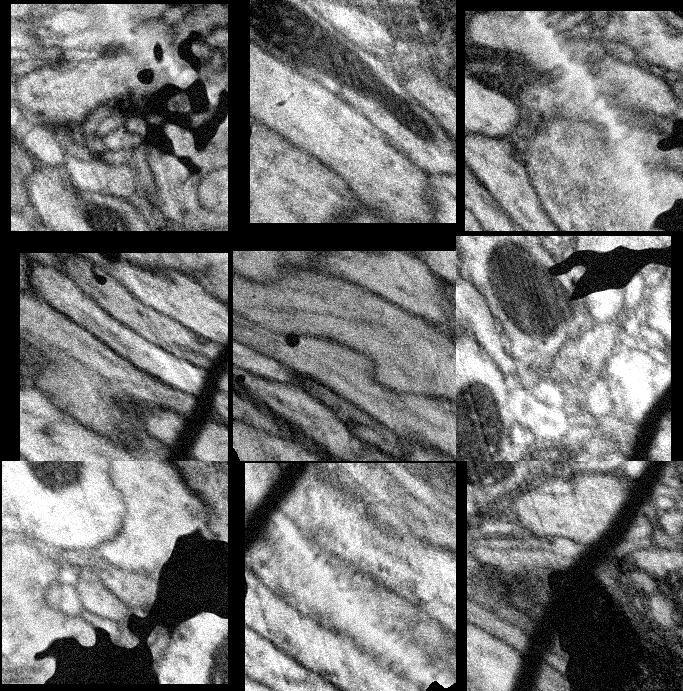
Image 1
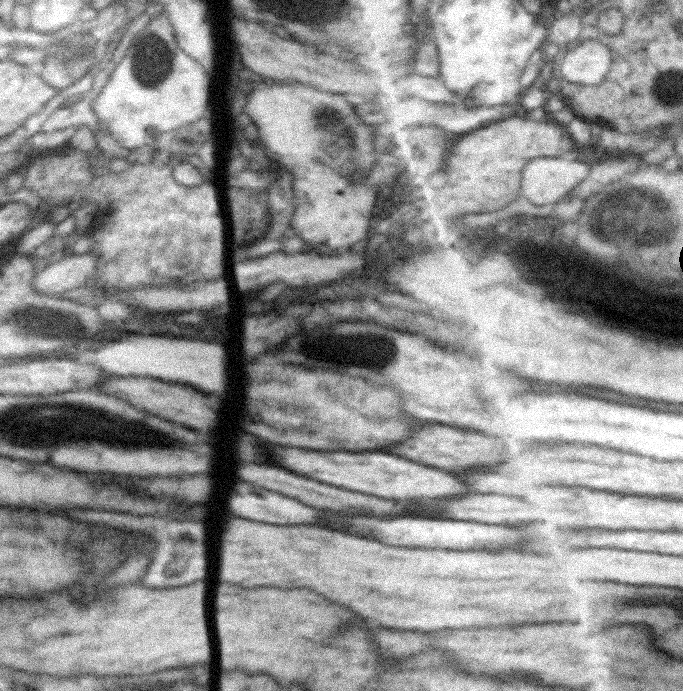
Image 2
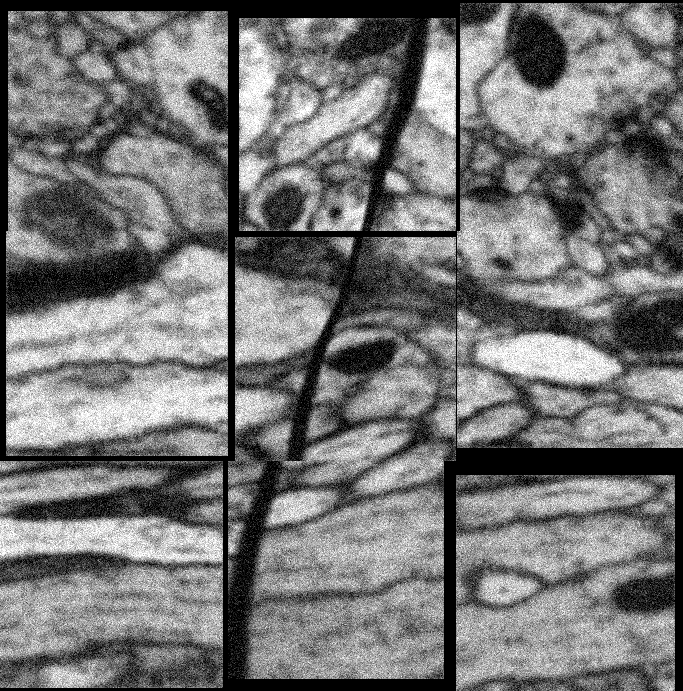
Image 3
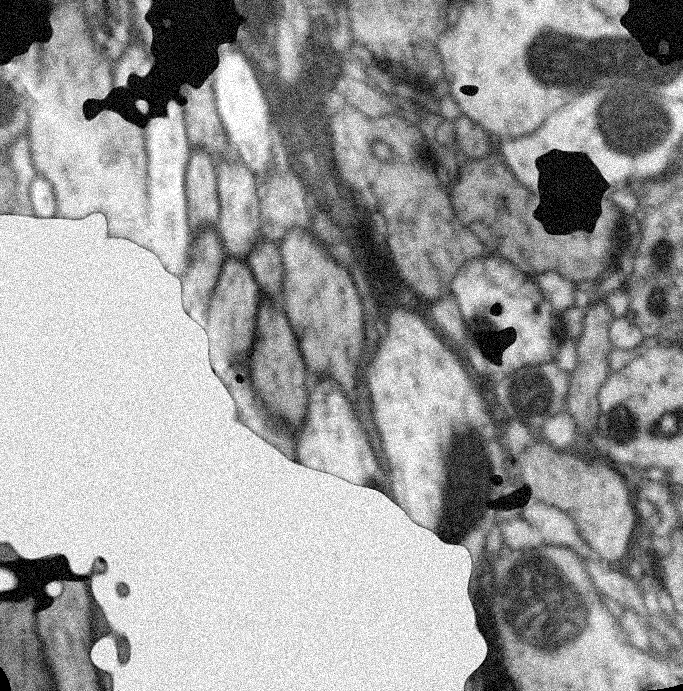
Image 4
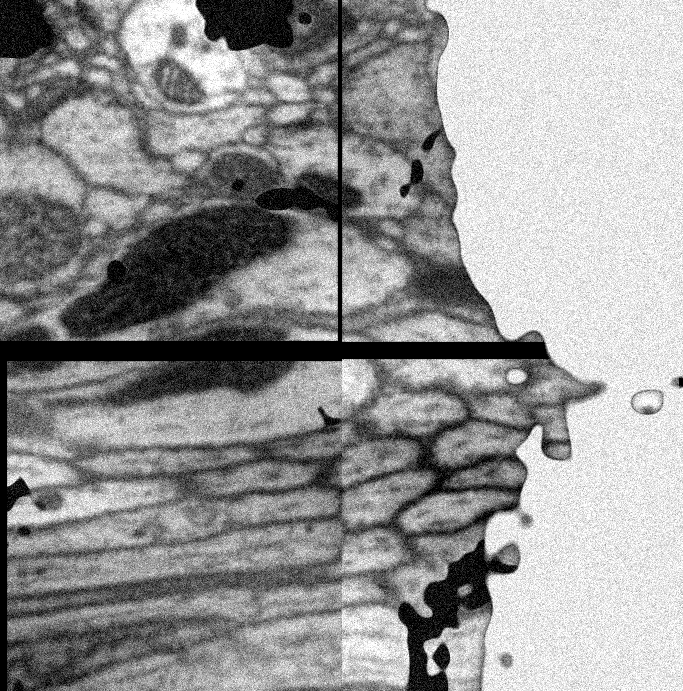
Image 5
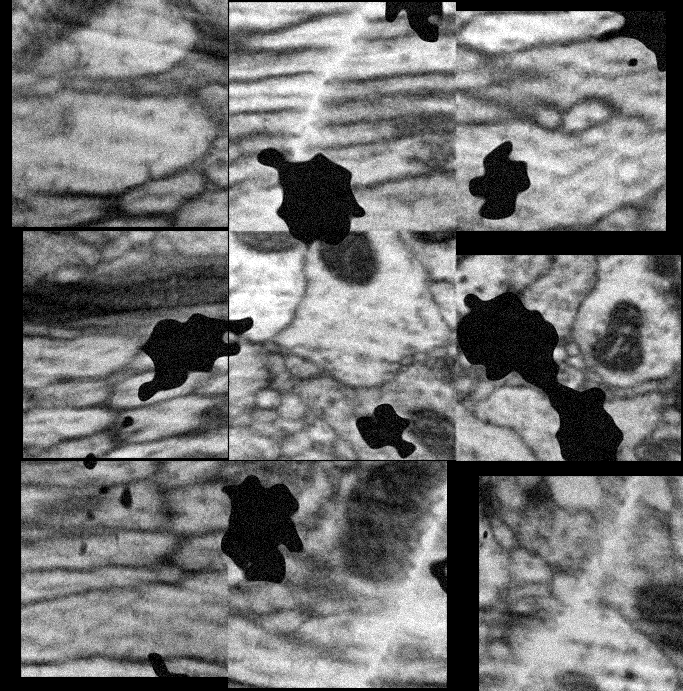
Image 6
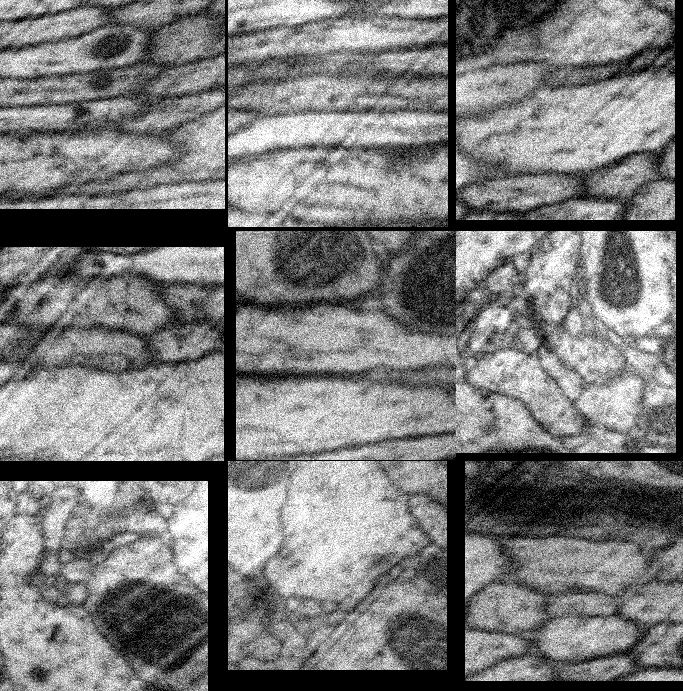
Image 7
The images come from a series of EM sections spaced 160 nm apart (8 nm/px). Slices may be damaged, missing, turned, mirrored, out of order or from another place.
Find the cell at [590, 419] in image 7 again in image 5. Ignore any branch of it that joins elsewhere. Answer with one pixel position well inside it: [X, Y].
[168, 132]

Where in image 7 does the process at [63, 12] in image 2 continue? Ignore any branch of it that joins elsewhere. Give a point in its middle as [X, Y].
[434, 519]

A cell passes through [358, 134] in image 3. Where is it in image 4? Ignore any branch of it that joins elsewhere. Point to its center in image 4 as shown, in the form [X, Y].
[558, 291]

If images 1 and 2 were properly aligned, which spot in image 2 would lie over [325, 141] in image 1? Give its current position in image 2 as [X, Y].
[124, 506]

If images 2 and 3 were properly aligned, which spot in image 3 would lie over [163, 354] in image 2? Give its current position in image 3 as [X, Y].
[527, 349]

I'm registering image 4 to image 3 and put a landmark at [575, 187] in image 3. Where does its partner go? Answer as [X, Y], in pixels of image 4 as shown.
[421, 75]

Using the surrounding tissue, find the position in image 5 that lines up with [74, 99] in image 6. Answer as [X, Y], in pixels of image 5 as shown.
[289, 326]

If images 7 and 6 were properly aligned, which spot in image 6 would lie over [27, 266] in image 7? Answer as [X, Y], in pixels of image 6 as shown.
[485, 26]

